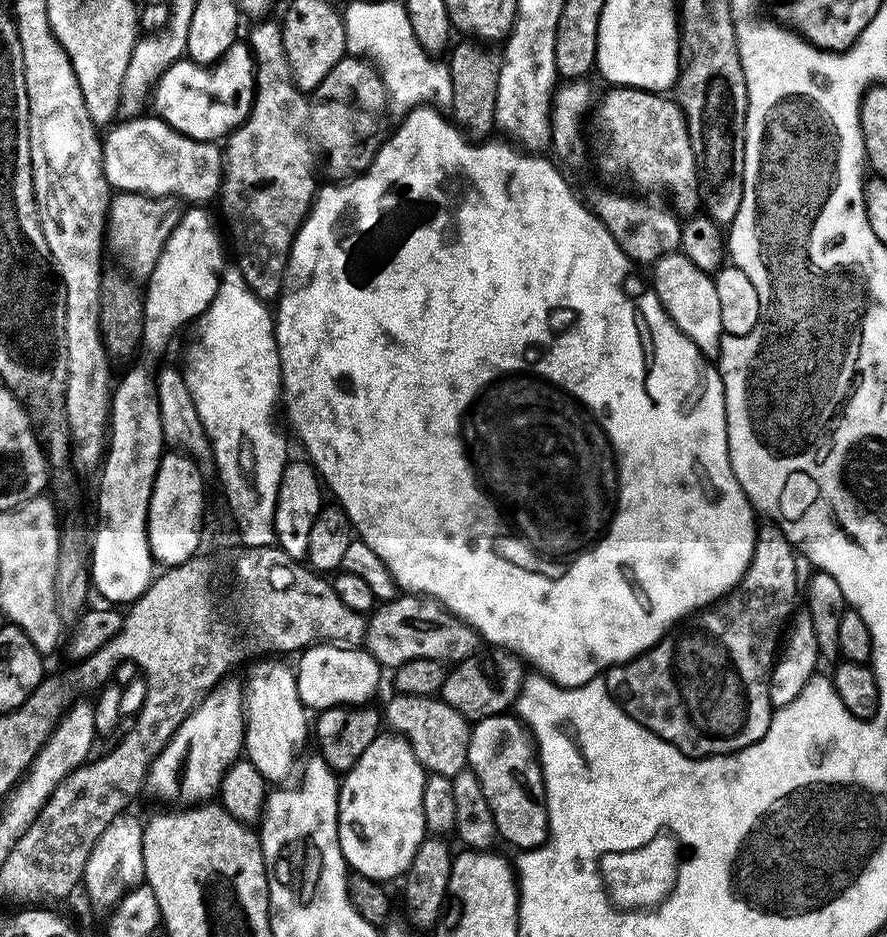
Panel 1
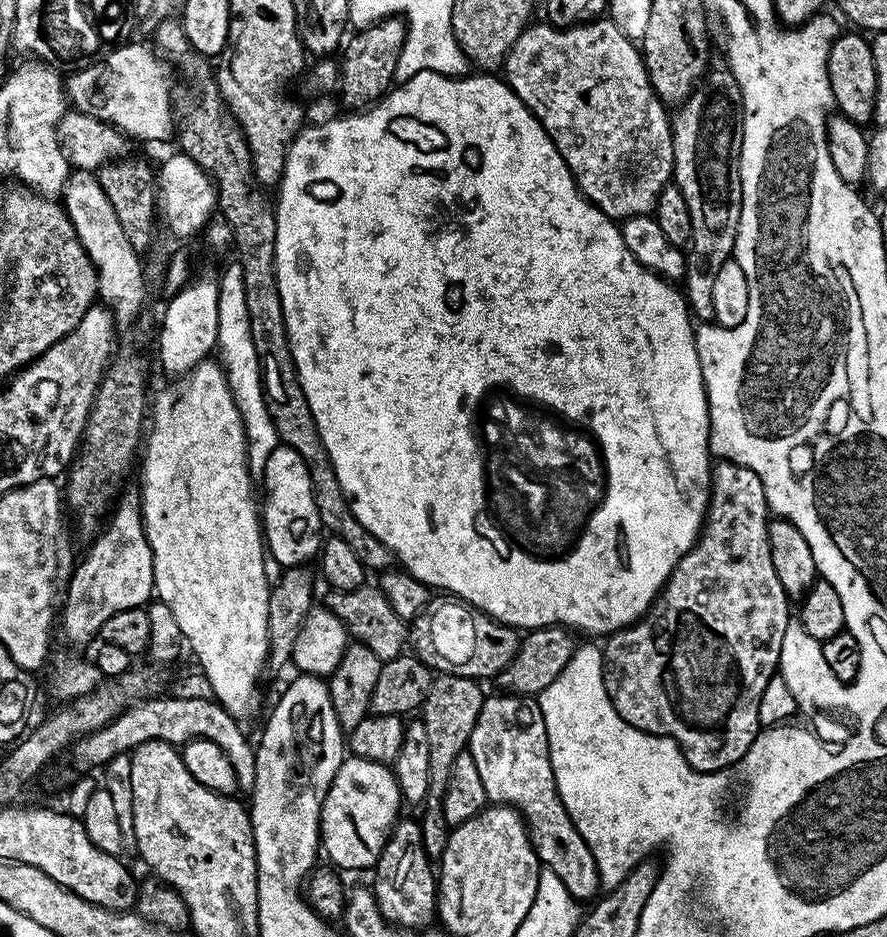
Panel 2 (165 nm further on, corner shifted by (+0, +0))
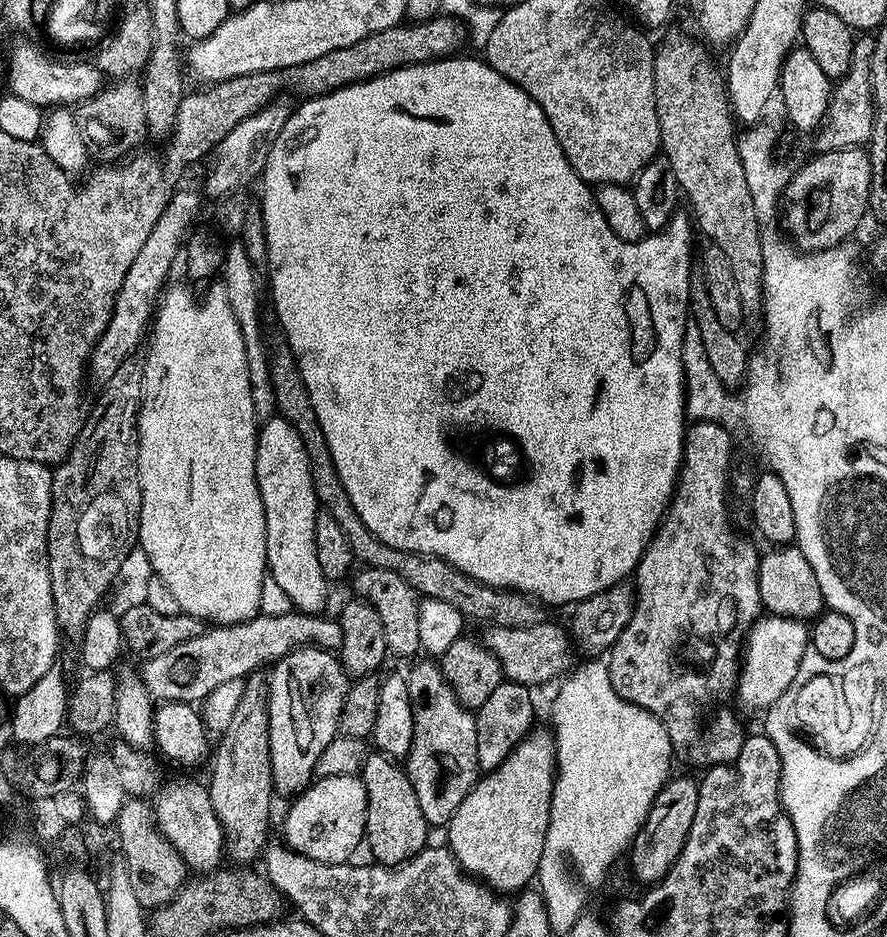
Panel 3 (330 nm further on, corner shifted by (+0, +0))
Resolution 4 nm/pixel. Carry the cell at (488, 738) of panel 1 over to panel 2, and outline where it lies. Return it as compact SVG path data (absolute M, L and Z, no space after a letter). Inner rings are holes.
M499 695L485 699L466 749L478 766L482 790L493 805L513 808L520 814L534 854L547 871L558 874L571 896L578 902L591 901L602 888L598 866L558 794L539 703L526 696Z

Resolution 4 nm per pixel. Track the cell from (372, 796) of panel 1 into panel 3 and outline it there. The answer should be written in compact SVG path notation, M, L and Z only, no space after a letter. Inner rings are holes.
M359 775L317 779L291 801L284 816L284 840L292 852L301 852L327 864L353 859L352 851L365 839L366 788Z

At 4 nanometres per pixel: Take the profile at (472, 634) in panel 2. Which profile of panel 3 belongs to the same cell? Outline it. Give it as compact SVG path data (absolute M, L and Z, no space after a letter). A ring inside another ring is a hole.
M497 624L485 627L482 643L498 658L500 669L504 671L504 680L525 686L544 684L555 676L563 677L568 668L568 644L570 636L556 624L521 624L518 628L498 626Z

